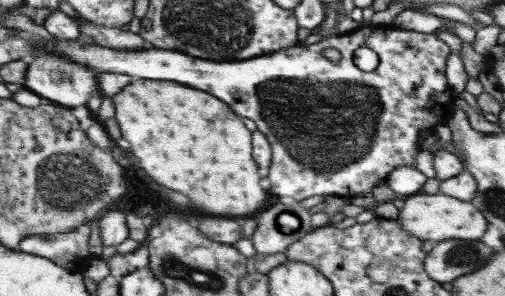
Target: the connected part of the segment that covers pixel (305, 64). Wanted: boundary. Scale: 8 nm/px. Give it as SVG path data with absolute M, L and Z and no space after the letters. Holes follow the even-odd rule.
M382 24L379 25L368 25L367 27L360 27L356 30L352 31L350 34L337 34L336 36L329 36L324 38L321 42L318 42L317 44L297 44L294 47L291 48L284 48L283 50L280 50L279 52L274 52L270 55L263 55L259 56L259 58L249 59L249 60L243 60L243 62L227 62L227 64L219 64L219 62L213 62L213 60L199 60L199 58L193 58L193 56L189 56L189 54L183 54L183 52L171 52L171 50L163 50L163 48L149 48L149 50L133 50L133 52L125 52L125 50L119 50L116 48L107 48L103 45L97 45L95 42L83 46L79 40L65 40L65 39L57 39L55 38L53 41L49 42L47 50L48 52L56 52L56 54L64 54L66 58L70 58L73 62L76 62L77 64L82 64L83 66L90 66L93 70L100 73L107 73L107 72L115 72L115 74L131 74L133 78L149 78L149 80L173 80L173 82L181 82L181 84L189 84L191 88L199 88L199 90L205 90L205 92L211 92L213 96L219 96L223 102L227 102L227 104L231 104L231 108L235 108L235 112L239 112L239 116L247 116L247 118L251 118L251 120L255 120L257 128L269 139L269 142L271 143L272 147L272 153L273 153L273 161L271 166L271 174L269 174L269 180L271 180L271 192L275 192L275 194L279 194L279 196L291 196L295 201L299 200L305 200L306 198L311 198L311 196L335 196L335 197L342 197L345 200L350 200L353 197L364 195L366 193L372 193L373 188L375 186L386 184L387 176L393 172L393 170L396 170L397 168L401 168L401 166L411 166L411 168L415 168L415 152L417 150L421 150L423 146L420 146L420 142L415 142L415 138L417 138L417 134L419 134L419 130L429 130L429 126L435 126L435 124L447 124L449 118L451 118L452 114L454 113L453 105L451 104L451 90L449 90L449 85L447 82L445 82L445 76L443 76L443 68L445 68L445 60L447 60L447 54L449 54L449 48L441 42L441 40L437 39L433 33L425 34L423 32L415 32L413 30L405 30L405 29L399 29L395 27L388 27ZM361 46L367 46L371 48L371 50L374 50L379 54L380 56L380 65L377 67L377 70L374 70L373 72L363 72L361 68L359 68L354 61L354 56L357 50L361 48ZM328 48L336 48L341 52L342 59L339 62L332 62L332 60L329 60L324 54L325 50Z

